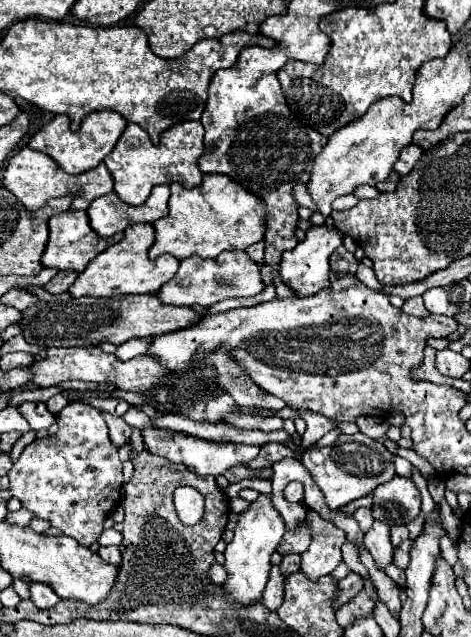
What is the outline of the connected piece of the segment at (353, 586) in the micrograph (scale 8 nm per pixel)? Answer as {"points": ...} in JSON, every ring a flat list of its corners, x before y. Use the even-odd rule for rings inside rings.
{"points":[[350,571,348,577,346,577,344,581,340,581,340,593,338,593,338,599,336,599,336,609,338,609,342,603,350,601,358,591,362,591,362,587,364,587,362,577,356,575,354,571]]}

